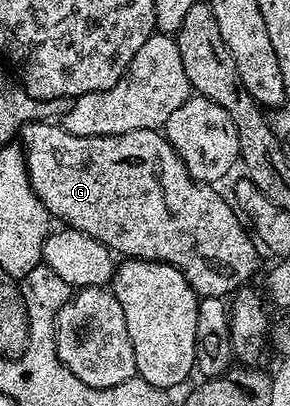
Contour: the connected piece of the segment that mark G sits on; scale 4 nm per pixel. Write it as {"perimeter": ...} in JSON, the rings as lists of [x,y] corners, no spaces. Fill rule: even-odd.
{"perimeter":[[[39,122],[28,124],[22,129],[20,144],[24,149],[26,173],[30,176],[32,190],[39,196],[40,202],[47,208],[50,216],[55,221],[63,220],[61,223],[65,227],[75,228],[78,232],[83,232],[92,238],[96,238],[96,242],[100,242],[105,248],[110,249],[111,253],[117,254],[119,257],[133,258],[135,260],[155,260],[156,262],[176,266],[176,270],[180,270],[184,274],[184,278],[198,293],[199,297],[229,297],[253,278],[254,271],[258,268],[258,252],[260,253],[260,248],[255,237],[248,231],[247,225],[240,219],[235,205],[227,197],[226,201],[217,192],[219,190],[217,187],[204,184],[201,180],[194,180],[188,174],[184,162],[176,154],[174,147],[166,141],[165,135],[161,131],[145,128],[144,130],[125,132],[119,136],[77,136],[71,132],[65,132],[61,123]]]}

